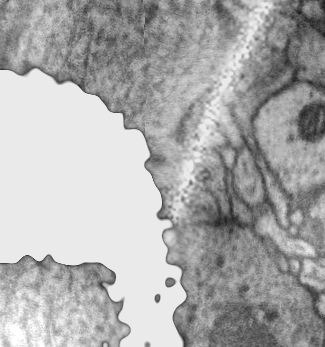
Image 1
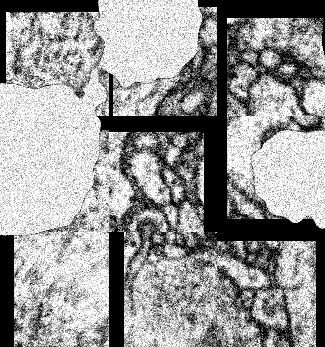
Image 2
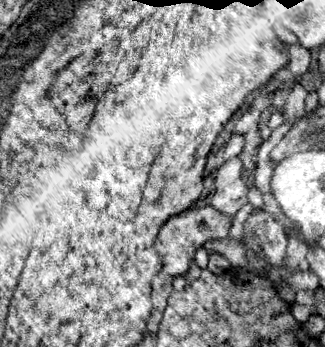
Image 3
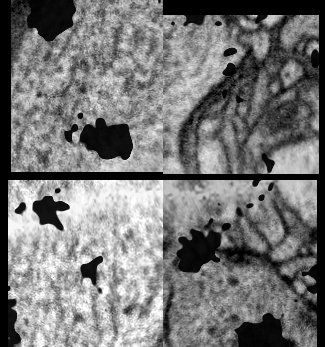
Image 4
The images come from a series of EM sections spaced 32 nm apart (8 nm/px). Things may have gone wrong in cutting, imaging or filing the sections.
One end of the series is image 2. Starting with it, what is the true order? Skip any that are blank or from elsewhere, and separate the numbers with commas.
2, 1, 4, 3

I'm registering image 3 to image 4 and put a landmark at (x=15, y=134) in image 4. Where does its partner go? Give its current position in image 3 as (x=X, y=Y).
(x=16, y=161)

